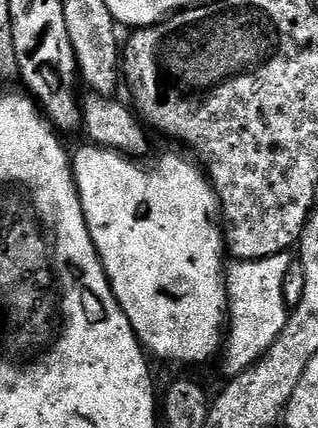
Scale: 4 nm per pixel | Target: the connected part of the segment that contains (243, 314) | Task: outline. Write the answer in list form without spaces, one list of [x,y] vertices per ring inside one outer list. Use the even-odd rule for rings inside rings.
[[[288,252],[276,253],[270,257],[264,257],[258,261],[242,261],[240,263],[234,264],[233,270],[228,270],[227,273],[227,340],[223,345],[223,358],[227,364],[233,368],[232,372],[234,374],[241,373],[244,369],[249,368],[249,366],[255,364],[260,357],[265,356],[268,353],[269,348],[275,343],[275,339],[285,330],[285,319],[287,316],[287,305],[285,309],[285,276],[289,273],[289,256]]]

